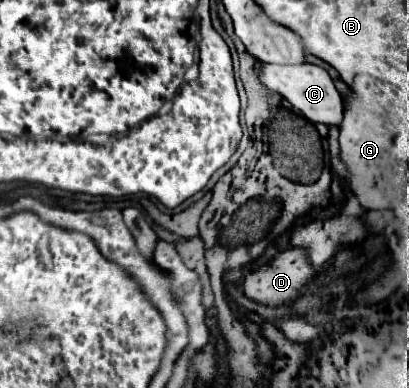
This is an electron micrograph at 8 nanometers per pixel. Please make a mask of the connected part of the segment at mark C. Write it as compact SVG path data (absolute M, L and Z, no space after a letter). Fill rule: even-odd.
M264 63L259 67L260 83L268 91L276 92L289 100L293 105L293 111L299 115L305 115L311 123L325 123L325 125L341 125L343 121L343 101L339 91L335 89L333 79L329 73L311 63L303 65L281 65L276 67L274 64Z

